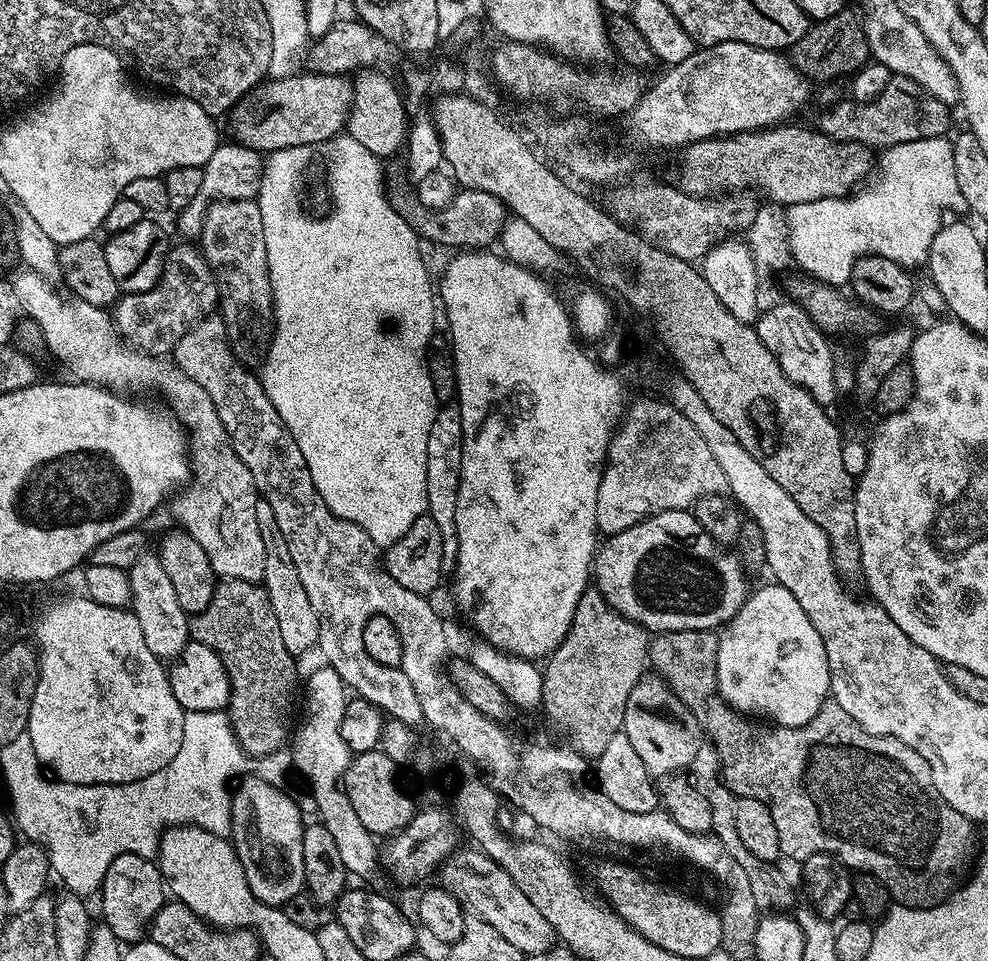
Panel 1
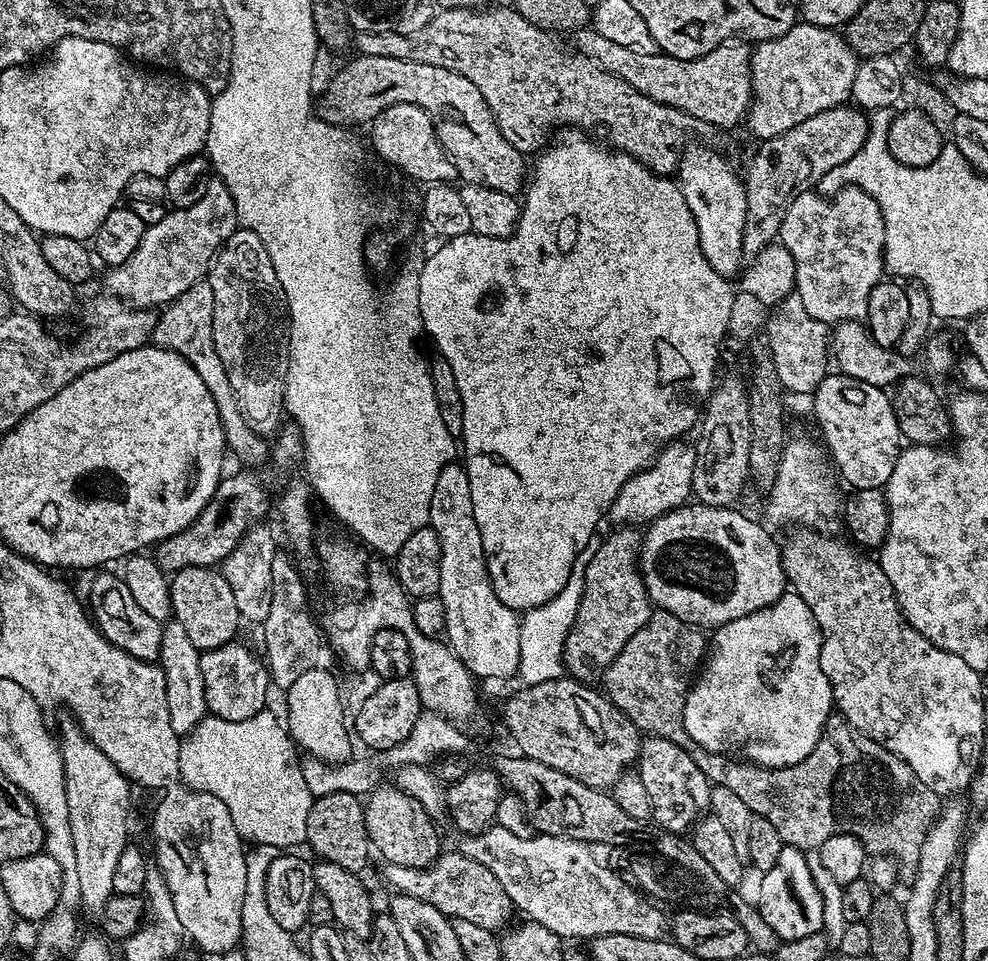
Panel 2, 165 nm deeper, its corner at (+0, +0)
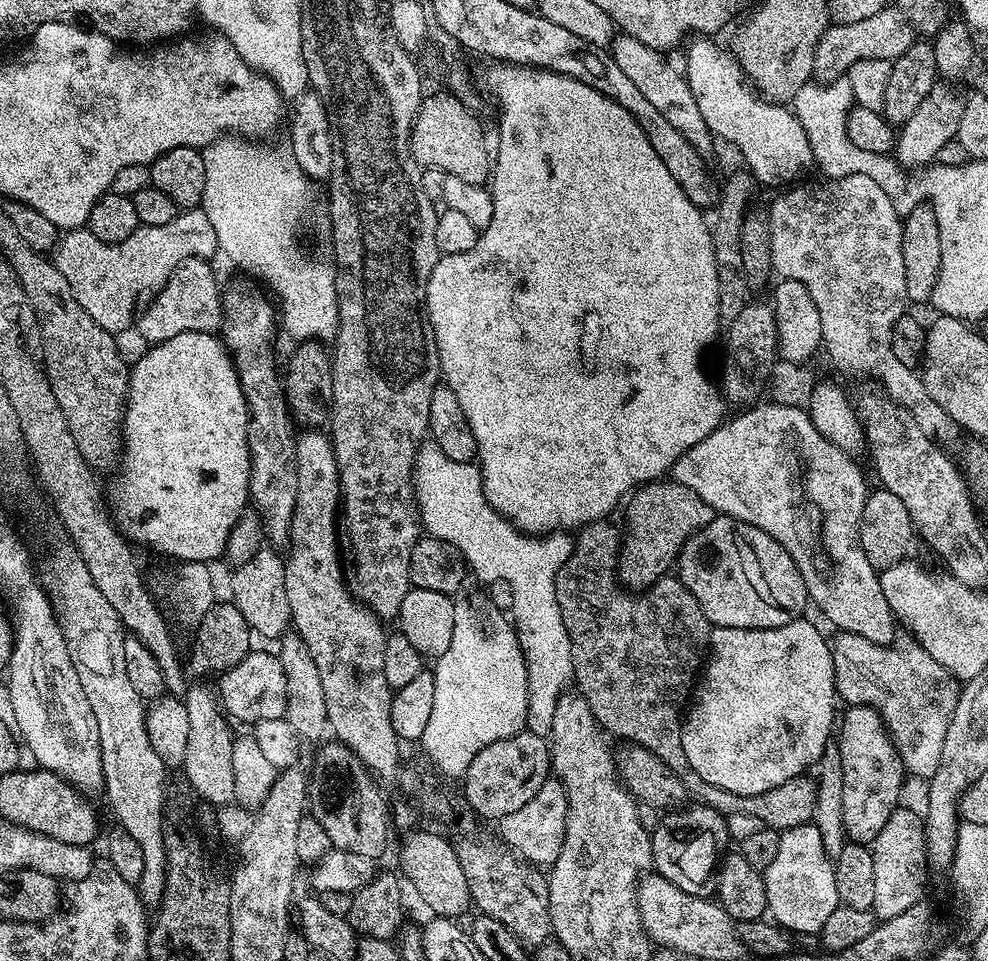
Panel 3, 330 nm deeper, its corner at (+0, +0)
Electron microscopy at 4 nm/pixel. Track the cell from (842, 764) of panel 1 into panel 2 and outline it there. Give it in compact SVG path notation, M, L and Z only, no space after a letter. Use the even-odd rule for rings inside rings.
M653 611L648 624L642 626L642 630L634 634L634 638L630 638L618 658L614 658L614 662L610 662L610 666L604 669L603 691L612 704L618 706L618 710L626 713L641 733L661 736L687 748L690 758L694 758L698 770L706 774L709 784L730 790L730 794L738 794L752 816L764 816L766 822L774 825L774 830L778 830L778 838L782 838L787 847L819 850L826 838L834 838L846 832L862 842L865 853L873 857L891 857L904 870L915 869L926 834L940 815L941 797L930 790L930 786L926 786L926 782L922 782L922 778L918 778L918 774L914 774L914 770L910 770L910 766L906 766L902 758L898 758L869 736L857 732L843 716L829 716L818 738L818 746L814 746L814 750L806 758L802 758L802 762L785 768L763 768L760 764L745 762L728 754L708 752L702 746L690 743L684 733L684 703L705 656L706 636L701 629L682 622L682 618L674 618L674 614L669 612Z

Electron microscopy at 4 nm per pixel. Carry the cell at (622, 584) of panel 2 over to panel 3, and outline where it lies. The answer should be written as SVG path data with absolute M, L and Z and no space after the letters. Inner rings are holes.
M661 478L641 487L639 490L633 491L627 504L628 532L626 528L622 536L620 555L616 562L616 574L625 589L646 590L651 584L658 582L673 571L682 546L697 530L708 525L713 518L714 511L694 490L690 490L689 486L676 483L671 478Z

